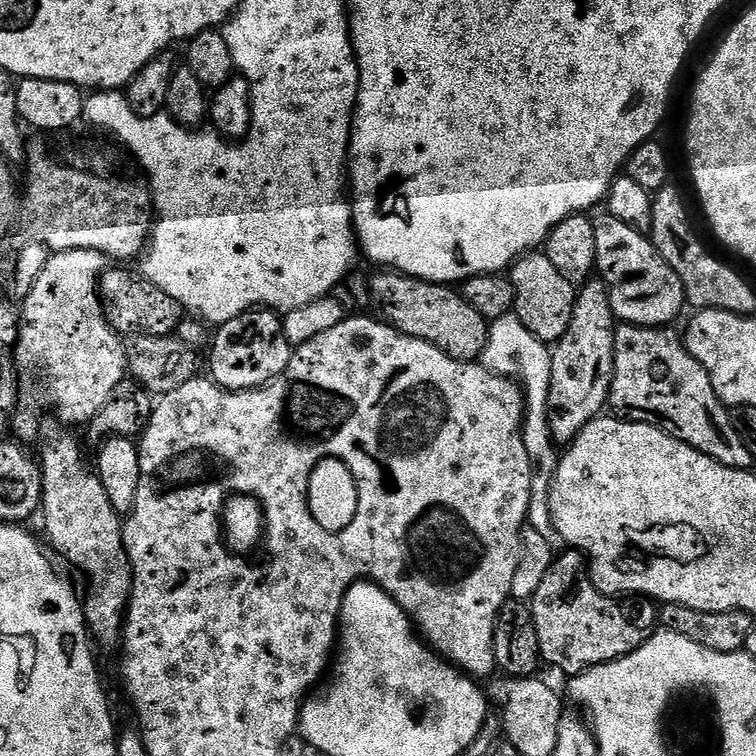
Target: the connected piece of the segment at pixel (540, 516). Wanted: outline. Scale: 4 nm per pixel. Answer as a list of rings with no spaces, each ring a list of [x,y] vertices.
[[[509,314],[491,321],[488,326],[488,341],[484,347],[482,357],[484,367],[489,368],[496,376],[505,380],[514,380],[522,385],[526,411],[524,414],[524,441],[526,454],[532,463],[532,501],[528,507],[527,523],[542,538],[546,538],[556,546],[561,543],[558,530],[552,521],[550,512],[550,492],[552,490],[552,477],[556,475],[558,463],[558,445],[552,439],[552,430],[548,421],[550,386],[552,382],[552,348],[544,344],[526,326],[522,326],[520,319],[515,314]]]

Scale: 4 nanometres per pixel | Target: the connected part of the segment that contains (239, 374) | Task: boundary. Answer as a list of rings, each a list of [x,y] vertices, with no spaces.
[[[253,310],[243,312],[238,318],[219,325],[212,340],[212,357],[208,368],[212,383],[227,392],[249,392],[264,388],[272,380],[277,380],[288,370],[292,361],[293,345],[284,333],[284,321],[275,312]]]

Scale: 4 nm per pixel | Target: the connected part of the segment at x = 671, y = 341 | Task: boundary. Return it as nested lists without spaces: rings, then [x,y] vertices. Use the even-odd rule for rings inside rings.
[[[621,323],[616,330],[616,353],[614,354],[614,378],[612,393],[608,395],[611,411],[622,420],[635,424],[649,424],[662,429],[666,434],[686,442],[694,450],[717,460],[727,468],[751,469],[754,457],[746,450],[746,442],[738,438],[734,430],[731,411],[721,402],[712,385],[710,374],[696,361],[679,335],[667,328],[639,328],[633,324]]]

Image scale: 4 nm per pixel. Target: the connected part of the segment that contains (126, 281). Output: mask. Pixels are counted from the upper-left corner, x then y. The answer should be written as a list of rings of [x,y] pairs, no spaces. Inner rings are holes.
[[[112,266],[105,271],[104,275],[98,281],[98,291],[100,301],[104,304],[104,316],[108,320],[108,325],[115,330],[122,338],[129,336],[171,336],[179,329],[180,325],[185,323],[186,313],[184,308],[170,294],[158,290],[154,282],[145,280],[143,275],[127,272],[127,267]]]

